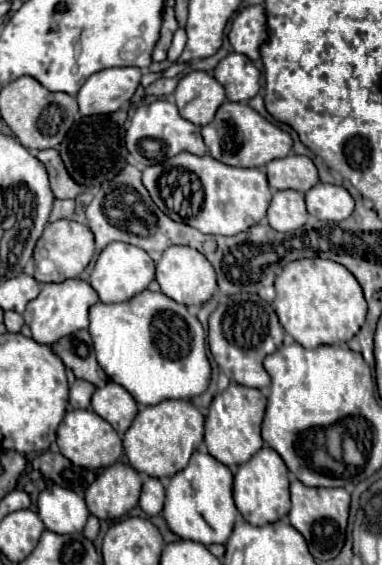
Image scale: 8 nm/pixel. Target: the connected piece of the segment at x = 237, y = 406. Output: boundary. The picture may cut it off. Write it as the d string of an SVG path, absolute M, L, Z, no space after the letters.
M231 382L221 394L217 394L211 402L207 420L205 420L205 444L211 456L215 456L225 466L245 464L261 446L261 420L265 414L267 398L261 390L241 386Z

